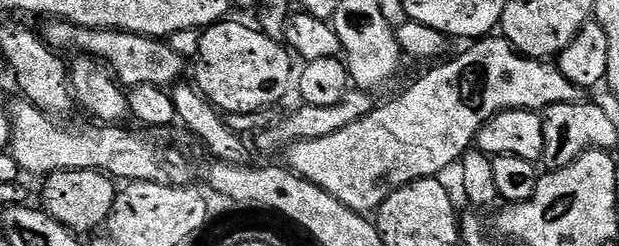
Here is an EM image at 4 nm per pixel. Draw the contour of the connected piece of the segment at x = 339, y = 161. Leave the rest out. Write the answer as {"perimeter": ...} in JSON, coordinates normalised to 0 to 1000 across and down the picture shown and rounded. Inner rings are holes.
{"perimeter":[[[808,138],[772,154],[756,191],[753,211],[742,215],[733,244],[721,240],[712,252],[721,260],[708,256],[700,268],[708,276],[683,297],[649,390],[625,411],[617,439],[616,427],[604,435],[580,496],[567,496],[567,512],[548,528],[548,545],[485,569],[481,585],[467,589],[465,679],[491,732],[501,732],[509,756],[554,821],[554,837],[585,870],[603,870],[638,768],[672,732],[711,720],[717,683],[725,683],[730,667],[733,679],[766,598],[774,528],[808,455],[851,447],[874,463],[898,423],[940,419],[940,362],[916,333],[898,256],[843,228]]]}

